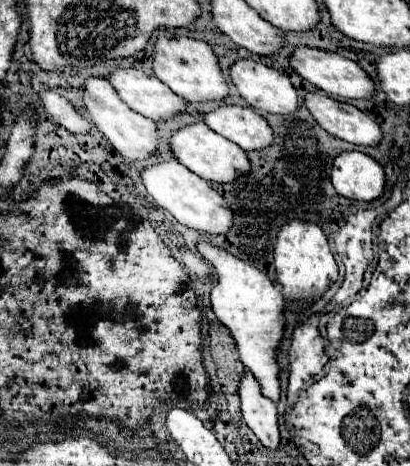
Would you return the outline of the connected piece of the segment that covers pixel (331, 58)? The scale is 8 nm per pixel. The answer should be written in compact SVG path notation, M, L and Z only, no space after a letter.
M298 47L294 49L294 55L290 59L292 69L304 77L306 81L310 81L314 87L318 87L324 93L330 95L338 95L342 99L370 99L376 91L372 79L368 77L368 73L358 67L358 63L338 55L338 53L328 53L328 51L320 51L320 49L310 49L310 47Z

